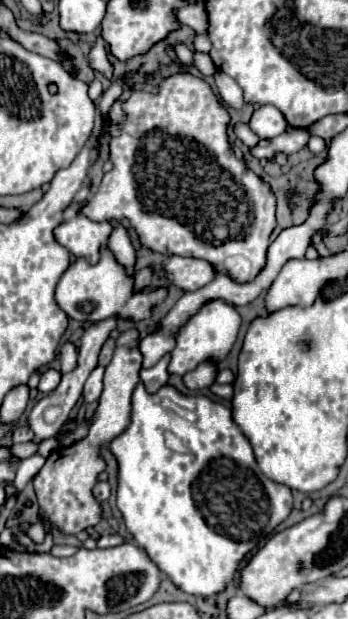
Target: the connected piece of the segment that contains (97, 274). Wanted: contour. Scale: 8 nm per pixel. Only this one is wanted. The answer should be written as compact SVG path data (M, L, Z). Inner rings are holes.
M108 247L102 249L102 257L96 265L90 265L86 259L76 259L60 277L56 287L56 301L66 311L66 315L76 321L88 323L98 323L114 315L132 321L148 319L152 307L162 303L164 297L166 297L164 289L134 293L134 277L128 277L124 273L124 267L118 265Z

